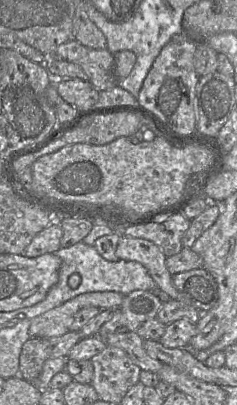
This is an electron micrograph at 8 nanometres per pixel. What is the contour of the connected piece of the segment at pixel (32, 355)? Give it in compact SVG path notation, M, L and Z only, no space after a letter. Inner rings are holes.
M30 337L22 346L19 356L18 375L27 382L35 381L43 368L43 364L50 358L50 342L47 338Z

